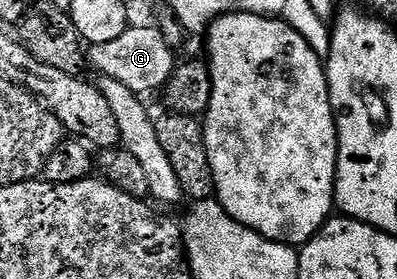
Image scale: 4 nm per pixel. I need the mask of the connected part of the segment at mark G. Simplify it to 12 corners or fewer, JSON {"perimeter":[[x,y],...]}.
{"perimeter":[[129,26],[88,61],[140,96],[177,64],[159,28]]}

